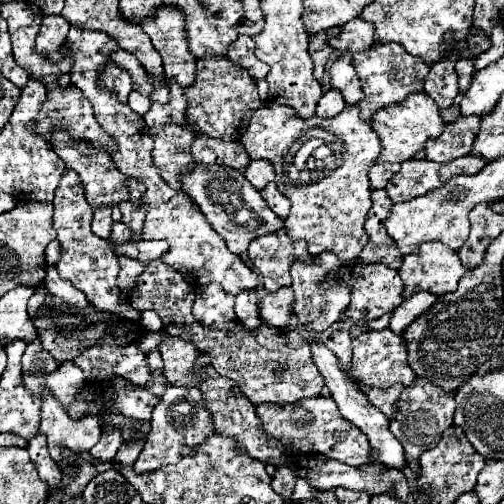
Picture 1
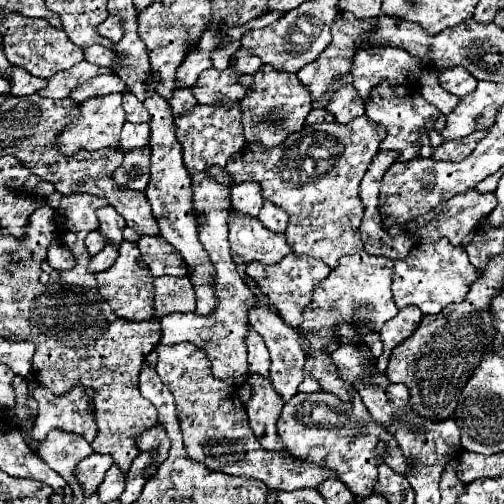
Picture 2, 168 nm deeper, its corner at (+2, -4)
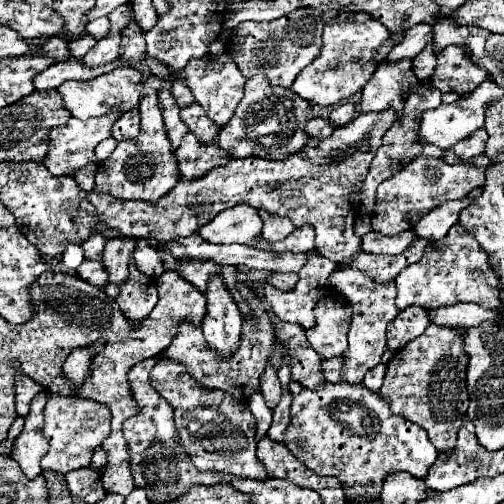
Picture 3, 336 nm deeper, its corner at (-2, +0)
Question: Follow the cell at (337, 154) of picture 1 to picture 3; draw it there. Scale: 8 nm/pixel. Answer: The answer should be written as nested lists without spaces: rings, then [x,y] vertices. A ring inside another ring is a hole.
[[[393,109],[385,113],[363,113],[355,117],[345,127],[337,127],[327,139],[309,139],[307,145],[281,161],[269,161],[259,157],[231,159],[227,165],[213,169],[201,179],[179,181],[171,193],[167,193],[157,205],[147,201],[117,201],[107,193],[89,193],[91,203],[97,207],[97,217],[101,225],[121,231],[123,235],[155,239],[155,241],[173,241],[177,237],[189,237],[197,229],[209,223],[217,213],[239,203],[247,203],[255,209],[265,209],[269,213],[287,217],[295,227],[305,223],[315,227],[317,233],[317,251],[335,261],[349,261],[361,247],[361,239],[353,233],[355,219],[361,213],[361,185],[369,171],[371,159],[381,145],[383,133],[397,121]],[[365,135],[371,137],[371,149],[361,151],[355,147]],[[331,151],[339,155],[345,153],[345,159],[335,163]]]

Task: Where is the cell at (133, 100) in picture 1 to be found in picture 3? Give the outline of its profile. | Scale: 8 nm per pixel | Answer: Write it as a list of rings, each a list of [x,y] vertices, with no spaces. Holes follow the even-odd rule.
[[[131,109],[131,111],[123,113],[119,117],[119,121],[113,125],[111,137],[117,141],[127,141],[127,139],[137,137],[137,133],[139,133],[139,111]]]

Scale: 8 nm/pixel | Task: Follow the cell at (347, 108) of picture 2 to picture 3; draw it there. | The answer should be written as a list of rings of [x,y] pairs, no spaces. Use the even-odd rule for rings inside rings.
[[[343,103],[343,105],[333,107],[333,111],[329,113],[329,121],[333,121],[337,127],[341,127],[341,125],[347,125],[353,119],[353,113],[355,113],[355,105]]]

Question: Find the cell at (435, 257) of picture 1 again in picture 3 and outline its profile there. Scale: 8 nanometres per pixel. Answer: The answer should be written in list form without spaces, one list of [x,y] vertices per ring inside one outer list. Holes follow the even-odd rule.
[[[453,225],[449,233],[429,243],[423,259],[405,267],[397,279],[397,309],[403,311],[405,307],[419,305],[423,309],[437,309],[441,305],[451,305],[457,301],[471,301],[485,309],[499,309],[501,307],[501,283],[497,281],[497,273],[489,267],[489,259],[485,251],[477,245],[477,239],[471,233],[465,233],[461,225]]]

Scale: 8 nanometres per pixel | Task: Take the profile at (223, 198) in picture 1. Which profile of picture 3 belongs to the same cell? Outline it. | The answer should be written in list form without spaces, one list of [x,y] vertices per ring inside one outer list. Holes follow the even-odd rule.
[[[303,225],[303,227],[297,227],[289,237],[285,237],[285,241],[267,243],[265,239],[259,239],[255,243],[255,247],[265,249],[265,251],[275,251],[275,253],[285,253],[285,251],[307,253],[307,251],[315,249],[315,231],[313,231],[311,225]]]

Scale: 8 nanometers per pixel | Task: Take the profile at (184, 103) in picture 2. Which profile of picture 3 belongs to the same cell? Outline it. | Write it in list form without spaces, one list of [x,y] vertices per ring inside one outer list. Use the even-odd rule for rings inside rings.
[[[197,103],[181,109],[181,121],[189,127],[189,131],[193,135],[197,135],[197,139],[203,145],[209,145],[217,137],[217,133],[219,133],[217,125],[213,125],[213,121],[209,121],[209,117],[205,115],[205,111]]]

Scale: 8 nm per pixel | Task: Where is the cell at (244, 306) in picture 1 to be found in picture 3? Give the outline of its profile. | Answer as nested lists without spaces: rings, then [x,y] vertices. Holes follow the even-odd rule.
[[[267,365],[261,377],[261,393],[267,401],[267,407],[273,411],[277,407],[277,401],[281,399],[281,383],[277,379],[277,371],[273,369],[273,365]]]

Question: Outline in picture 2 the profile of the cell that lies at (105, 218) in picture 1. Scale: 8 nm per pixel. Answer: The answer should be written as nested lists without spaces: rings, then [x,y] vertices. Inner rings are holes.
[[[95,229],[93,233],[89,233],[89,235],[85,237],[85,245],[87,245],[89,253],[95,255],[95,253],[99,253],[99,251],[105,247],[105,237],[101,237],[101,233]]]

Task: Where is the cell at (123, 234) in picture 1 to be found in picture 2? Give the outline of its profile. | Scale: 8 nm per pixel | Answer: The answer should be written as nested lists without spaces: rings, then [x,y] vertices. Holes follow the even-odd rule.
[[[107,243],[93,259],[91,259],[91,263],[89,263],[89,271],[93,271],[93,273],[99,273],[99,271],[105,271],[105,269],[109,269],[111,265],[113,265],[113,261],[117,259],[117,247],[113,245],[113,243]]]

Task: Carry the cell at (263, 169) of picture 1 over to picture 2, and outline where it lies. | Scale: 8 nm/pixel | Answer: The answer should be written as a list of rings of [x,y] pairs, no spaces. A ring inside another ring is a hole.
[[[245,181],[241,185],[233,185],[231,189],[231,207],[235,211],[257,217],[263,201],[265,199],[261,197],[261,185],[257,185],[257,181]]]

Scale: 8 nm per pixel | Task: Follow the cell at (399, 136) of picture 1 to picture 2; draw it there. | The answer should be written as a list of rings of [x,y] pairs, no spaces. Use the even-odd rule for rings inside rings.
[[[381,83],[371,91],[371,101],[365,107],[365,115],[369,117],[369,121],[385,127],[385,131],[387,131],[385,139],[381,141],[381,149],[399,153],[397,161],[411,161],[413,157],[419,155],[421,141],[429,135],[423,131],[423,129],[427,129],[427,121],[431,117],[437,117],[439,109],[433,107],[431,103],[427,103],[423,99],[423,95],[417,91],[413,93],[413,91],[407,91],[403,85],[391,87],[389,83]]]

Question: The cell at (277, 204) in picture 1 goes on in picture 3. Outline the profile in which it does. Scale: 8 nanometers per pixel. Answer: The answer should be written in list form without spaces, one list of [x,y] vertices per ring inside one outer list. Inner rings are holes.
[[[259,211],[259,213],[263,219],[263,239],[265,241],[269,241],[269,243],[281,241],[293,231],[293,223],[289,223],[289,219],[267,213],[267,211]]]

